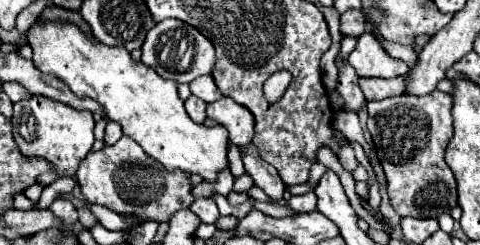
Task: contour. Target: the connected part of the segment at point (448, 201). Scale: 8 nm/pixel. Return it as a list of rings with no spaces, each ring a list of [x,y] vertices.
[[[433,91],[425,97],[413,97],[413,95],[399,95],[389,97],[383,101],[371,101],[367,105],[369,109],[369,121],[367,129],[371,131],[377,157],[381,161],[381,167],[387,177],[387,193],[393,209],[401,217],[439,217],[443,213],[449,213],[457,205],[457,189],[455,189],[455,177],[451,169],[447,167],[443,155],[449,139],[453,137],[453,117],[451,117],[451,97],[441,91]]]

